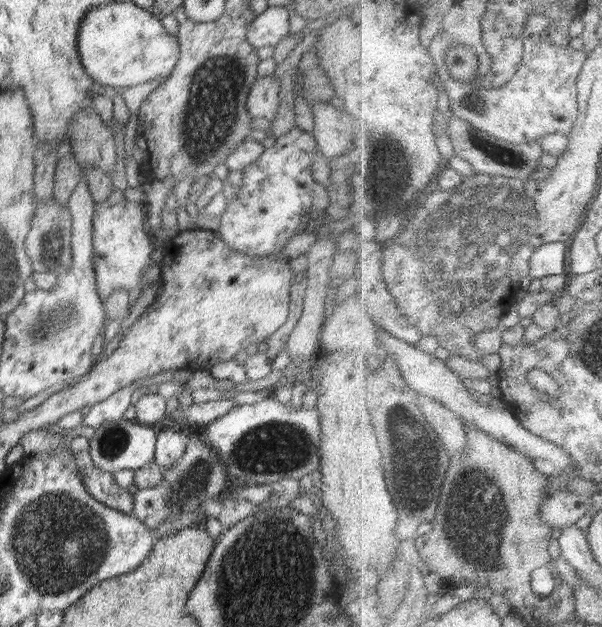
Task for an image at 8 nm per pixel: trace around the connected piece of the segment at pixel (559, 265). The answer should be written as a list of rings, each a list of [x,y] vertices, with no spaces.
[[[567,242],[542,245],[533,255],[531,276],[542,280],[548,276],[564,274],[566,253],[568,253]]]

